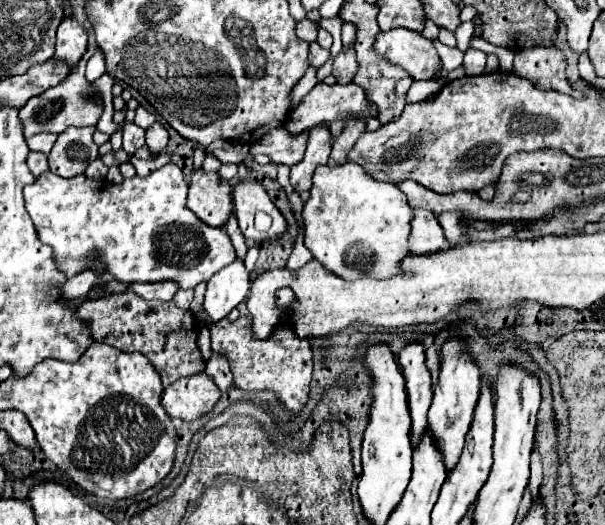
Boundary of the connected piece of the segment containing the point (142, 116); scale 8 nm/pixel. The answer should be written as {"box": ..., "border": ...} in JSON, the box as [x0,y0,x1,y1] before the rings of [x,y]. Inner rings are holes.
{"box":[134,107,155,129],"border":[[[137,107],[134,118],[135,125],[138,125],[141,129],[147,129],[153,121],[155,121],[153,113],[149,113],[145,107]]]}

